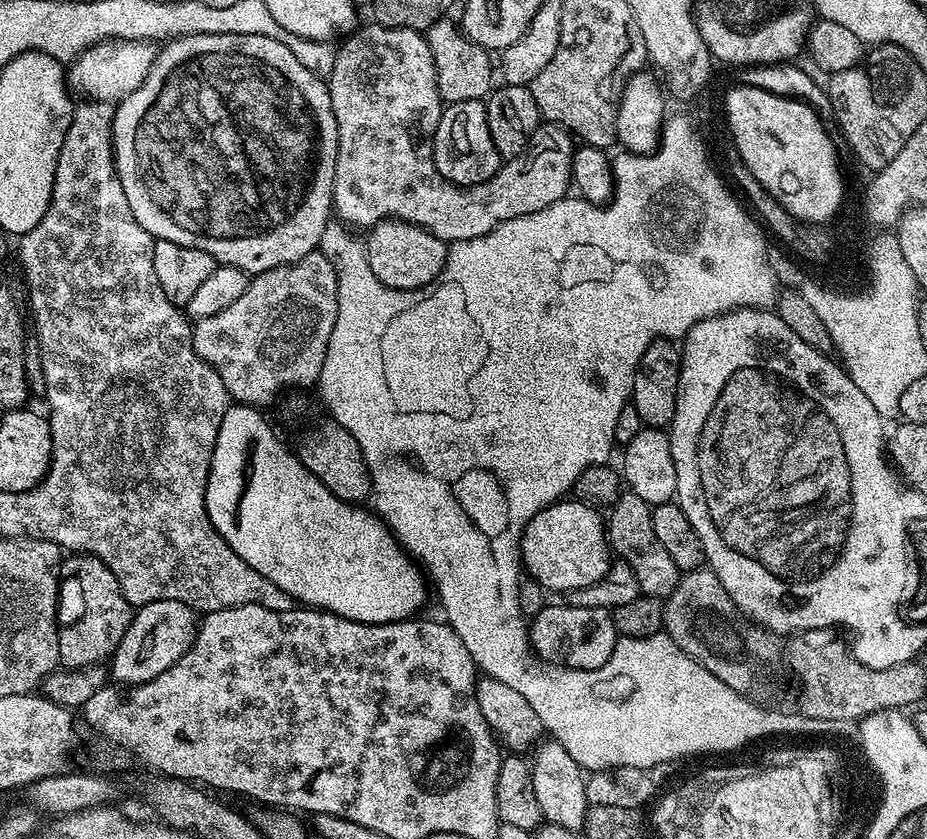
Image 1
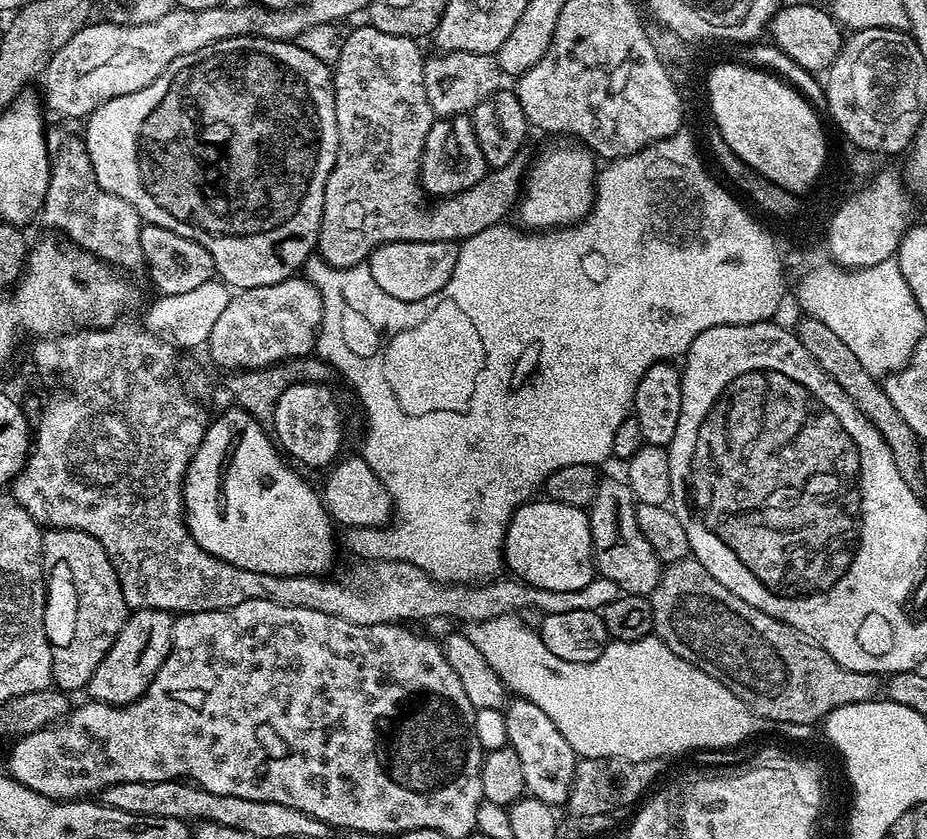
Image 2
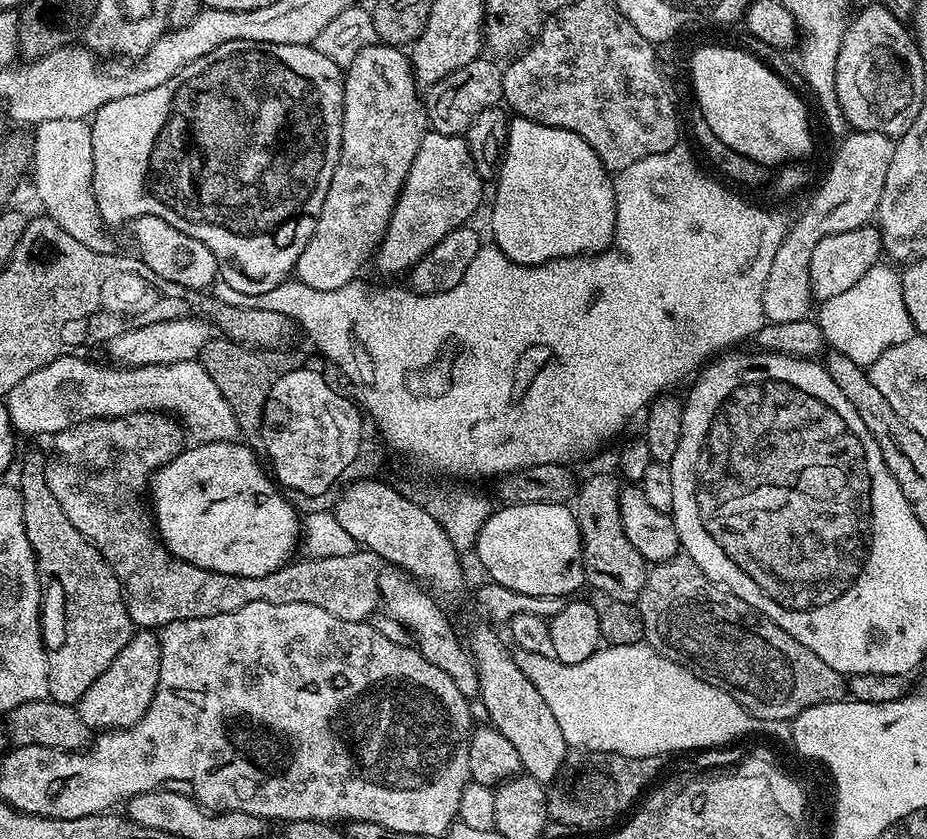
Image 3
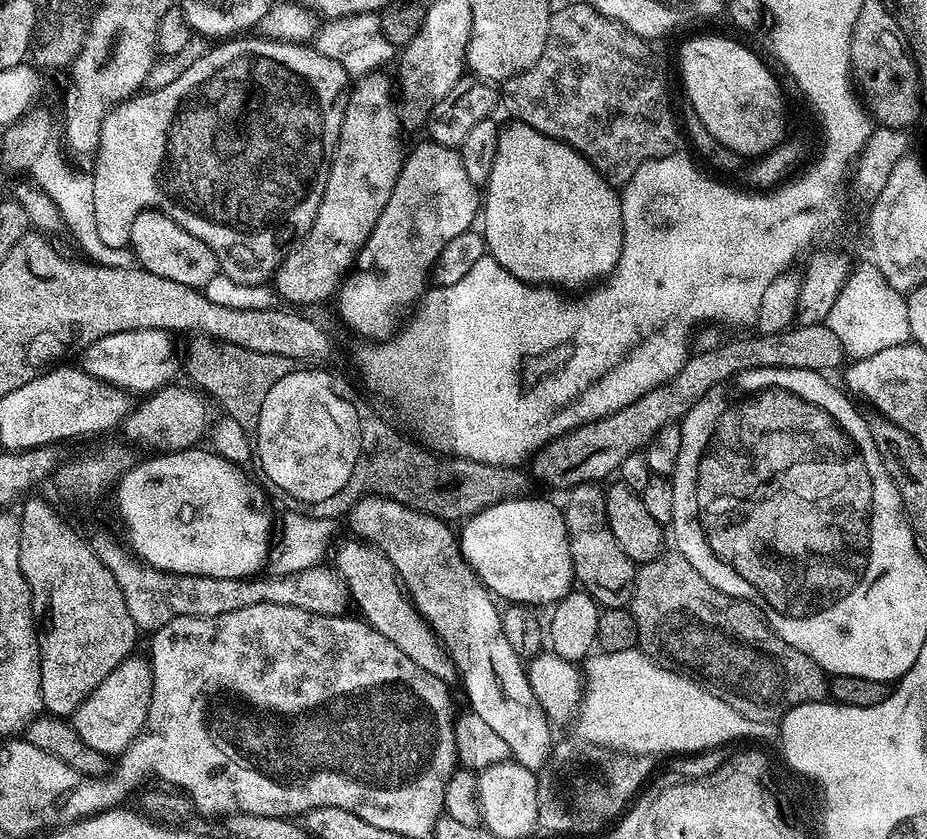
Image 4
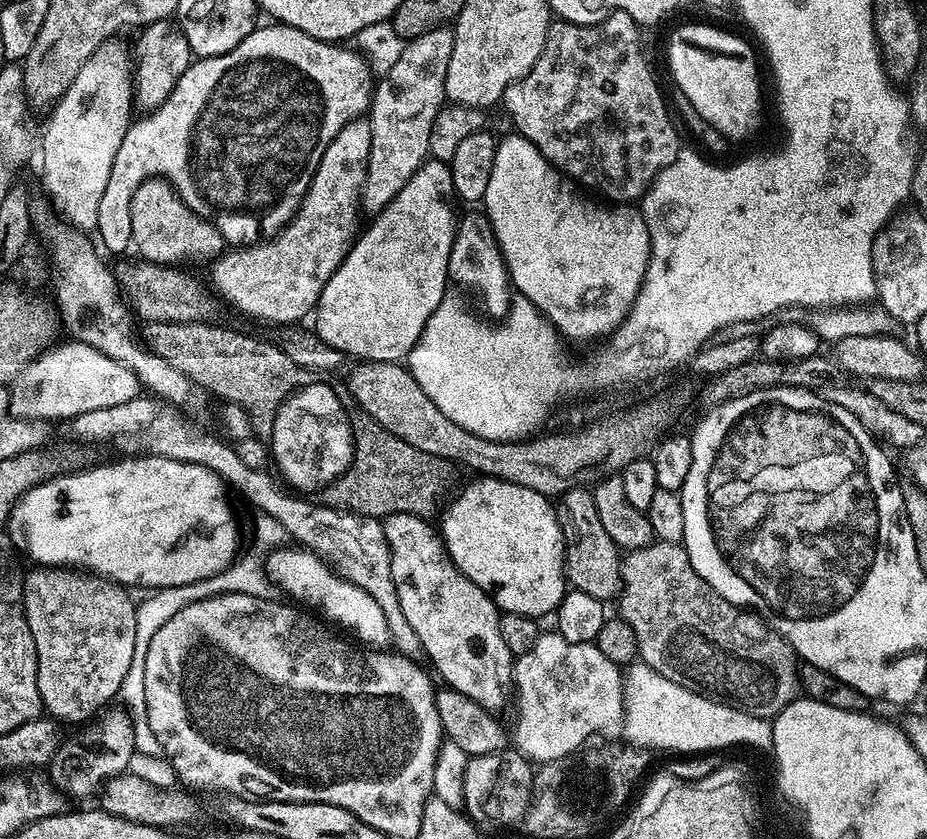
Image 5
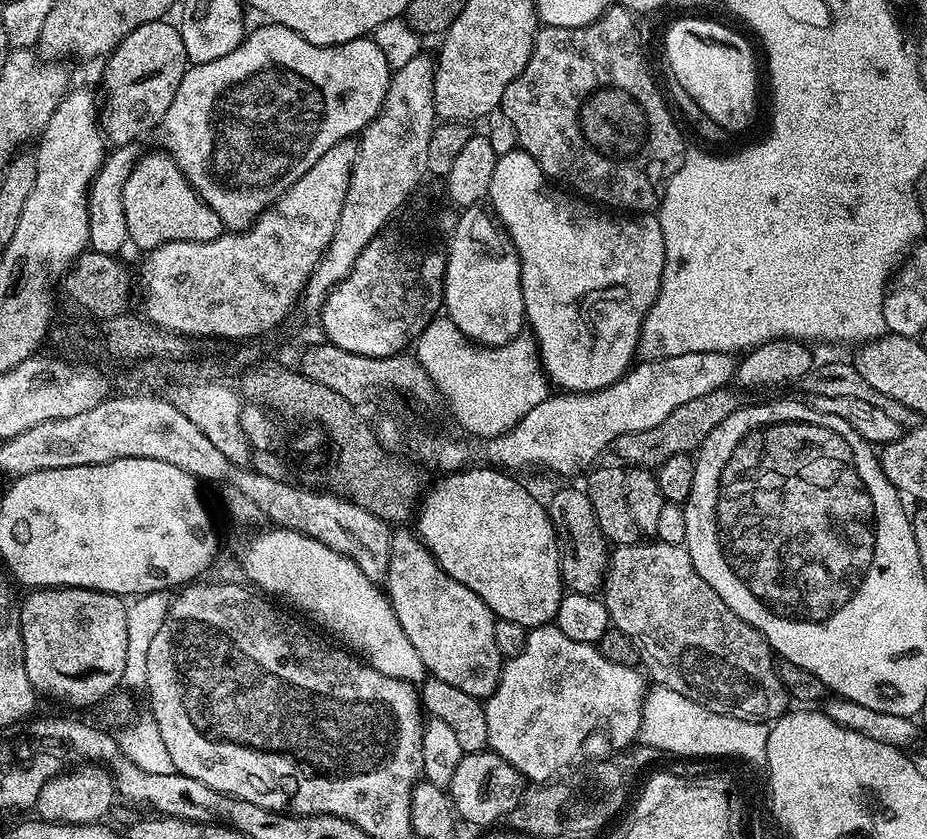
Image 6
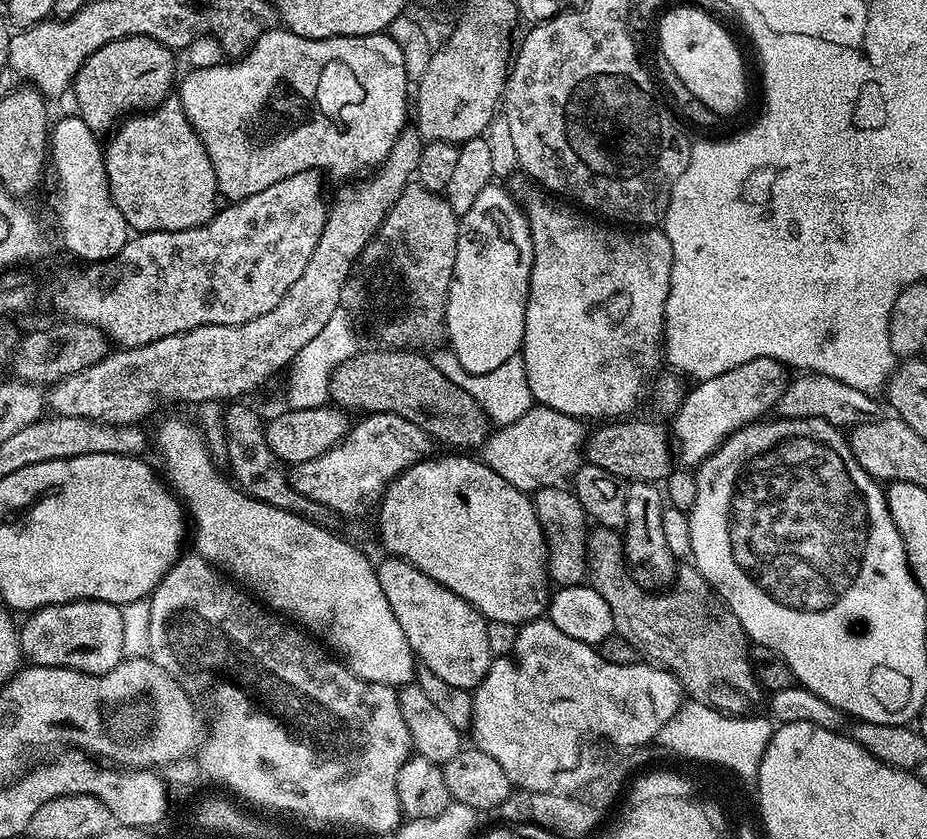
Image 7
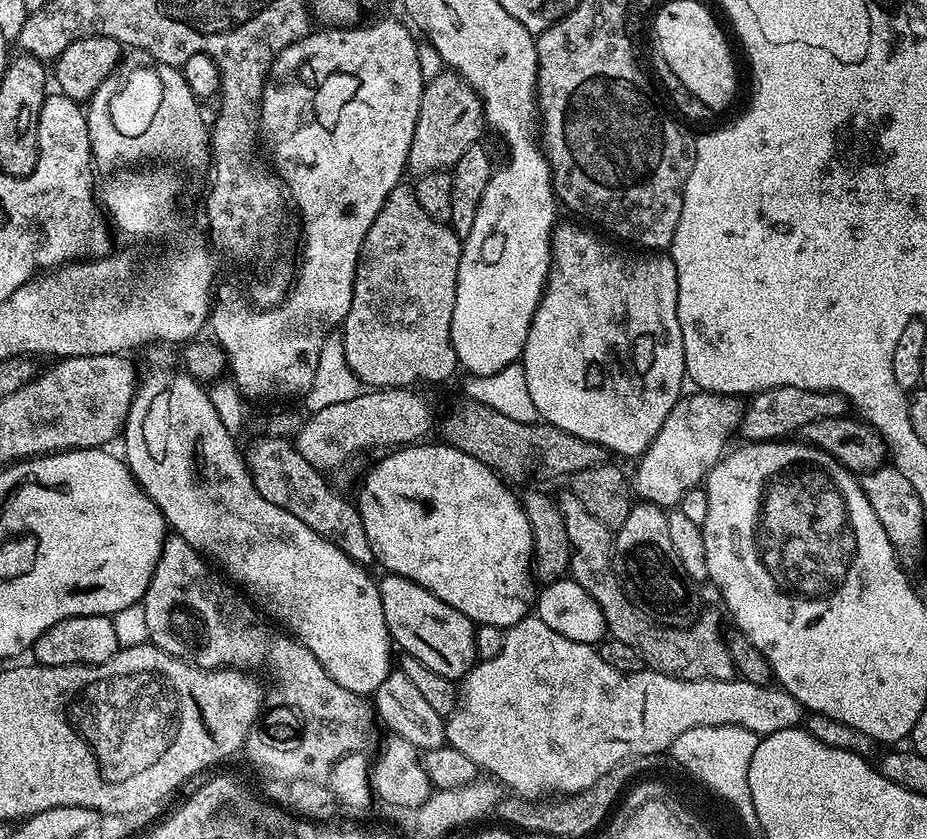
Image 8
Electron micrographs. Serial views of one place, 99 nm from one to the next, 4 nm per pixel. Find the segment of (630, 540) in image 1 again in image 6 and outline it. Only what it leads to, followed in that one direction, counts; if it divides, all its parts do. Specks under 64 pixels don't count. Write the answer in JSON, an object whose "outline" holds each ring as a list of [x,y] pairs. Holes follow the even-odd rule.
{"outline":[[[583,487],[580,488],[560,488],[552,496],[552,501],[547,501],[546,504],[548,510],[548,517],[550,522],[554,526],[554,534],[556,535],[556,545],[558,546],[558,554],[560,555],[560,578],[568,592],[577,592],[578,594],[586,594],[587,596],[596,596],[597,593],[603,589],[604,586],[604,569],[607,565],[608,558],[610,555],[610,544],[609,541],[604,539],[602,530],[598,526],[598,518],[594,518],[594,506],[590,506],[590,498],[588,497],[587,491]]]}

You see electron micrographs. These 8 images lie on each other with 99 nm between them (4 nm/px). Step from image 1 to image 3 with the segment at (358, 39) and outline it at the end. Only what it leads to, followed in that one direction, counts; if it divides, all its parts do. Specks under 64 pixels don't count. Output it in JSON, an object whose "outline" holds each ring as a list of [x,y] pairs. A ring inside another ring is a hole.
{"outline":[[[379,42],[366,46],[358,54],[358,58],[354,58],[354,62],[344,72],[344,113],[342,114],[342,142],[340,143],[340,153],[338,154],[338,166],[334,166],[334,178],[330,178],[330,190],[326,190],[326,202],[322,202],[322,214],[318,214],[318,222],[314,234],[310,238],[310,242],[306,242],[306,250],[302,250],[302,254],[298,258],[294,269],[295,279],[301,280],[306,286],[310,286],[314,290],[338,290],[342,286],[353,283],[357,279],[356,276],[364,268],[364,263],[371,261],[375,257],[376,249],[379,248],[382,238],[388,229],[388,223],[392,217],[394,206],[400,197],[402,186],[406,182],[406,178],[410,174],[410,166],[414,154],[418,154],[418,146],[422,146],[422,138],[425,132],[429,131],[428,113],[426,111],[425,101],[418,93],[418,85],[416,77],[412,74],[411,59],[401,49],[393,48],[390,44],[381,44]]]}

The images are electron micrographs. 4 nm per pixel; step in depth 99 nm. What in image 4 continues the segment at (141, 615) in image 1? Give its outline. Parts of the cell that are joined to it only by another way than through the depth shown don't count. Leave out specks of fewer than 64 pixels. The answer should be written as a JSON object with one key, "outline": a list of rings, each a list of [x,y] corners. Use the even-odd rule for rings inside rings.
{"outline":[[[133,654],[124,659],[117,668],[95,688],[89,696],[78,706],[78,710],[73,712],[70,723],[78,738],[88,747],[100,751],[102,755],[109,758],[119,757],[127,752],[135,740],[145,731],[148,723],[148,711],[150,710],[150,698],[152,697],[152,665],[147,659],[144,660],[139,654]]]}

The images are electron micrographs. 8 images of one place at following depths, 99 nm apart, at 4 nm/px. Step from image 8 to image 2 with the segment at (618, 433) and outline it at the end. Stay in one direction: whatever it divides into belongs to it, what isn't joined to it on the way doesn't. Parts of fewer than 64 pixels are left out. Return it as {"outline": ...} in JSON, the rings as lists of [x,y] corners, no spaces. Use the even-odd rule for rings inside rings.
{"outline":[[[564,142],[561,148],[542,153],[526,176],[526,195],[518,205],[519,223],[528,230],[552,230],[585,219],[596,203],[597,181],[597,161],[579,143]]]}

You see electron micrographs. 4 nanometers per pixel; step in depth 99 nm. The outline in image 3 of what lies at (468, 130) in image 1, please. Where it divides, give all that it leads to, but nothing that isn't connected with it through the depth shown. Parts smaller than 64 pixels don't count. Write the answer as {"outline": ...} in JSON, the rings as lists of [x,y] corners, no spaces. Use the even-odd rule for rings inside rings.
{"outline":[[[425,132],[418,154],[414,154],[410,174],[400,191],[398,202],[392,211],[386,234],[376,249],[374,265],[384,276],[395,272],[407,273],[446,234],[455,228],[463,228],[476,212],[484,196],[482,173],[476,169],[468,142],[464,136]]]}

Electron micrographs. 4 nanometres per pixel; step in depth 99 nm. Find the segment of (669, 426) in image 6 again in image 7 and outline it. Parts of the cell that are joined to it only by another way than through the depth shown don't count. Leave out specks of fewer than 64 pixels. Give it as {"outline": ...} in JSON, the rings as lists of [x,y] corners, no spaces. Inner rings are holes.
{"outline":[[[626,418],[621,422],[604,422],[595,427],[598,429],[595,431],[593,429],[584,441],[583,459],[614,474],[621,482],[656,484],[663,481],[674,468],[674,456],[670,451],[670,432],[665,425],[663,428],[660,424],[636,419]]]}

